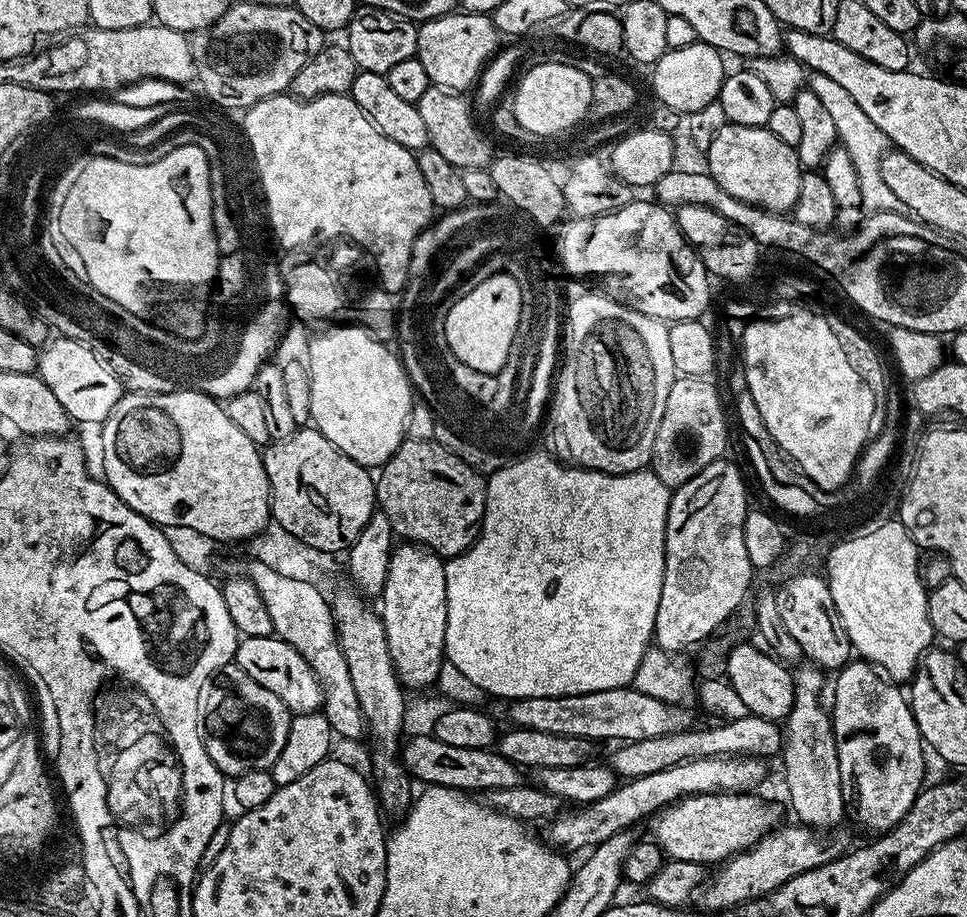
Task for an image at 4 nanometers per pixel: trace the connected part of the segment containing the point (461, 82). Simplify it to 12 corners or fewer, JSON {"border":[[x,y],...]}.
{"border":[[453,10],[417,27],[437,88],[471,89],[502,44],[491,15]]}

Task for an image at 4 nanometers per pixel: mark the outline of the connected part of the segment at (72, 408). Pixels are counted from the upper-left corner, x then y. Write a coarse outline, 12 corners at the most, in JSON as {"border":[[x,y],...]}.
{"border":[[44,345],[38,374],[69,421],[103,425],[126,391],[94,350]]}

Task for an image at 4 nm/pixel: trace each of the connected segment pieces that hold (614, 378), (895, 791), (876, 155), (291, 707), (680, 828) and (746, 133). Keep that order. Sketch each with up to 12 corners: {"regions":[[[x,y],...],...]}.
{"regions":[[[607,294],[566,308],[557,453],[651,465],[678,373],[665,321]],[[873,665],[835,673],[847,819],[883,834],[914,806],[926,745]],[[826,74],[806,85],[834,121],[869,213],[904,212],[880,167],[890,141]],[[275,634],[243,637],[234,664],[293,714],[321,707],[306,658]],[[703,792],[655,817],[665,857],[719,865],[781,823],[756,795]],[[725,124],[706,170],[745,206],[791,213],[800,159],[765,126]]]}

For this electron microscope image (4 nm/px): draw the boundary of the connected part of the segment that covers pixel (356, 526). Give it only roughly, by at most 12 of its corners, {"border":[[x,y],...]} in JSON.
{"border":[[312,426],[263,453],[271,519],[347,553],[373,473]]}

